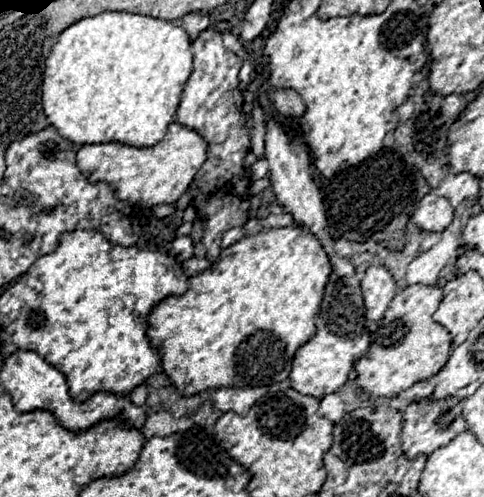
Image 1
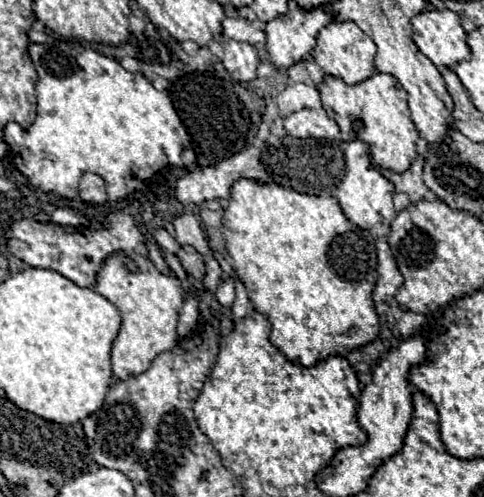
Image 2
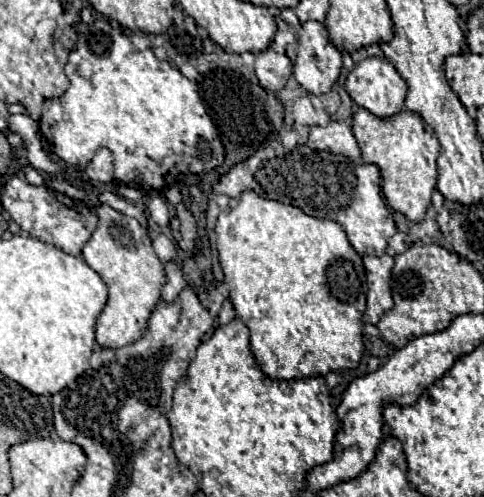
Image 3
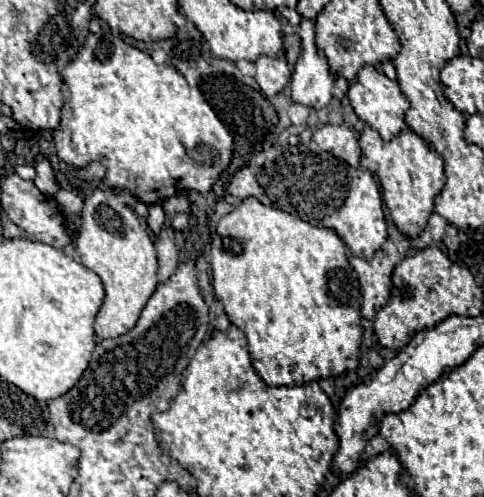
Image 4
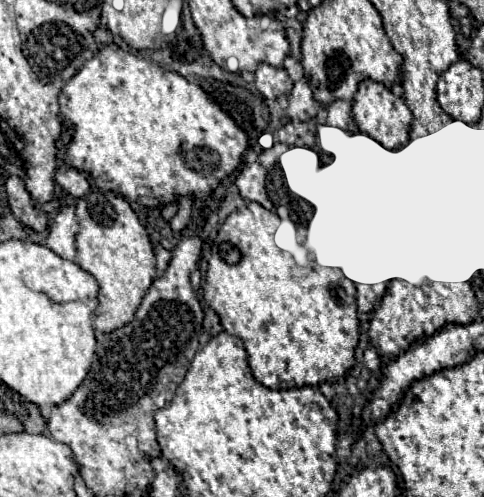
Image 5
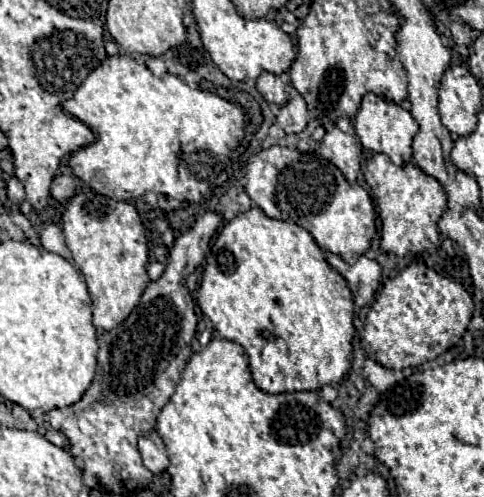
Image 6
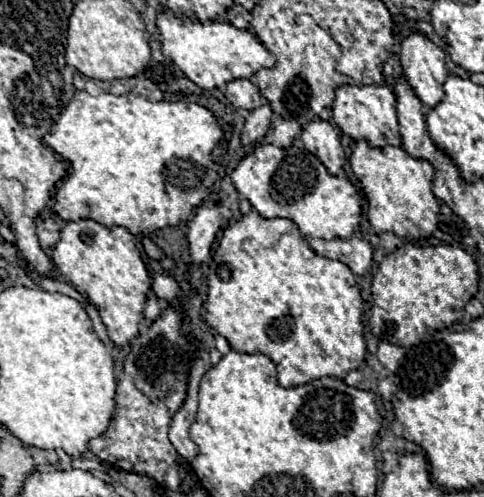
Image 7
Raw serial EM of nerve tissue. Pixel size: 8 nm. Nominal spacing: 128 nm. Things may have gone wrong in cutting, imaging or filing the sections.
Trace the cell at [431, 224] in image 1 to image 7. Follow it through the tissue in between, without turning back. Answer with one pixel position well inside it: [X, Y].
[243, 94]

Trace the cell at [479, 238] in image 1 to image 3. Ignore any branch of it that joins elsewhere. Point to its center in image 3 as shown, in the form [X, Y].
[312, 8]

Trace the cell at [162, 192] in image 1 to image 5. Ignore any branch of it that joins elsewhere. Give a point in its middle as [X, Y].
[112, 245]

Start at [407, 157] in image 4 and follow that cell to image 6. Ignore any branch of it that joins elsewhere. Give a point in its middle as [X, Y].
[411, 203]

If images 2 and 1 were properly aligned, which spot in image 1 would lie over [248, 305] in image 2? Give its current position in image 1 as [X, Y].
[188, 265]

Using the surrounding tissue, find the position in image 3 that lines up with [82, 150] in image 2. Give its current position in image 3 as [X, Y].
[102, 124]

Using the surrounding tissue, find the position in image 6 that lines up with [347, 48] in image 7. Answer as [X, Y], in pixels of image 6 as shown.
[383, 72]

